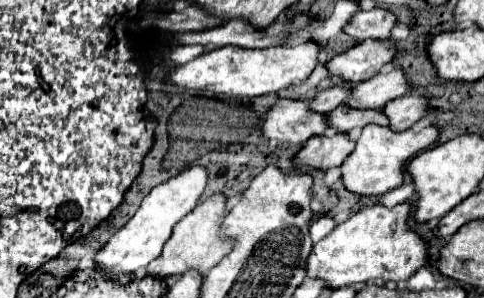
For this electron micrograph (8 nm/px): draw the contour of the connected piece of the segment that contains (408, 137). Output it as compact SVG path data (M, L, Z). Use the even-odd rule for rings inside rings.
M430 125L422 127L420 133L414 133L412 129L394 133L388 127L364 127L356 143L356 149L352 151L352 155L348 155L348 159L340 167L344 189L360 197L372 197L372 195L376 197L400 187L404 179L406 163L414 155L428 149L436 139L438 139L438 129Z

